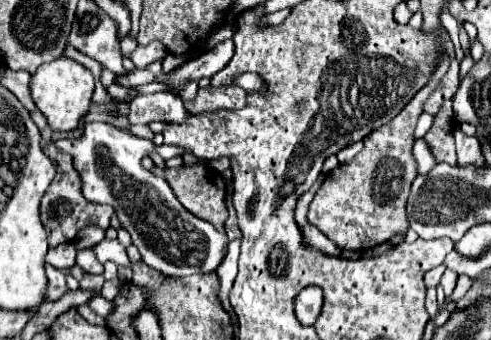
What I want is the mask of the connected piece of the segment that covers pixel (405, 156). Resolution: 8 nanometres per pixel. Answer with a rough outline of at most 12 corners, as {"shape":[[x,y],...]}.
{"shape":[[448,58],[352,162],[324,178],[308,222],[364,252],[408,230],[412,134]]}

